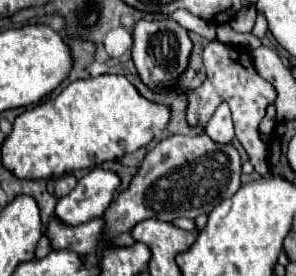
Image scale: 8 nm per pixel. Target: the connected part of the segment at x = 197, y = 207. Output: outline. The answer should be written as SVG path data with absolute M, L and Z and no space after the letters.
M208 134L194 136L170 136L160 140L142 160L136 176L130 180L126 190L120 190L112 204L104 212L104 226L108 226L108 238L116 238L116 234L124 234L134 228L134 224L156 218L164 222L172 222L176 218L196 218L200 214L210 214L220 202L234 196L240 188L240 156L232 144L216 144L208 138Z

